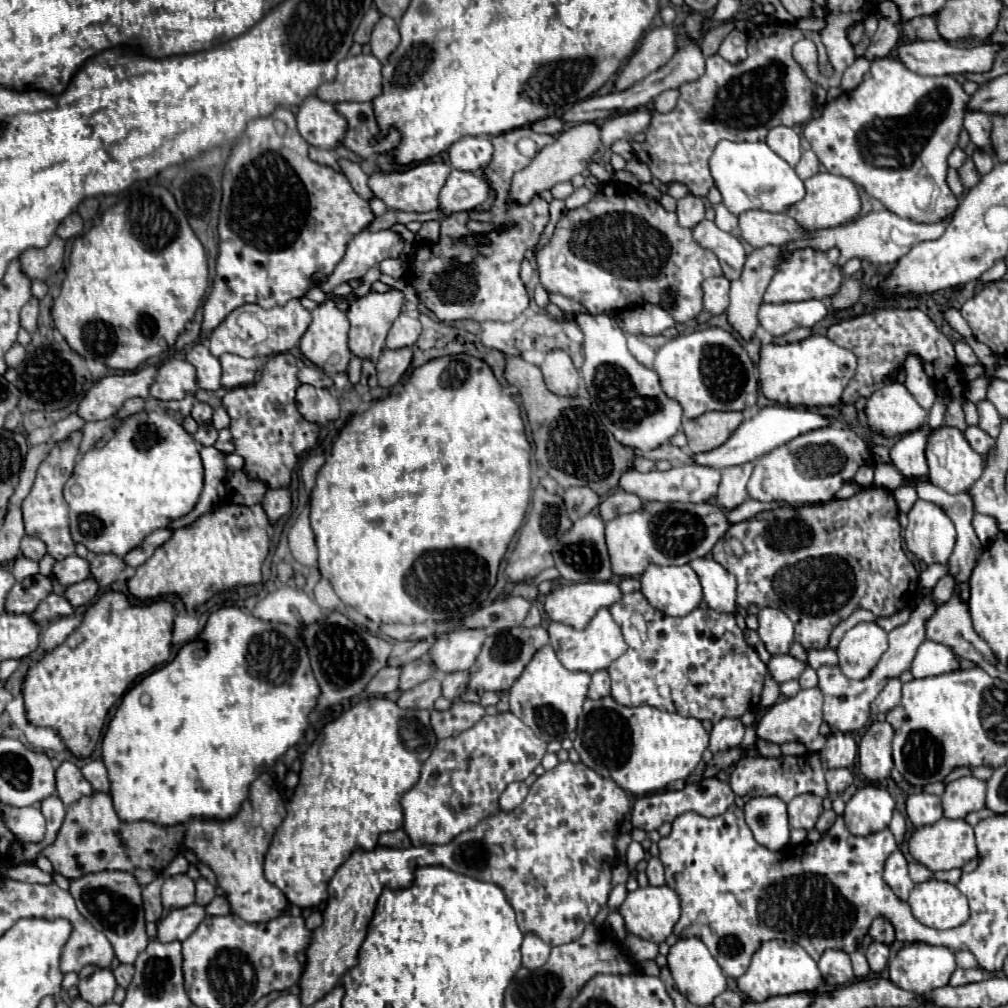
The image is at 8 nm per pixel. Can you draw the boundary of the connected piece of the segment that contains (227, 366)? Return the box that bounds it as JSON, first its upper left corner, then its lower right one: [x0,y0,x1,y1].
[219,353,259,389]

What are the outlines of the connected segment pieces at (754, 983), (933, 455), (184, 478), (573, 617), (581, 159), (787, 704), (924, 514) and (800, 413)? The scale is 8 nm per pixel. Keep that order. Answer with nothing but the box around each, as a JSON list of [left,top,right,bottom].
[[737,940,823,1001],[927,427,983,493],[65,409,203,555],[545,581,623,629],[511,123,603,203],[757,687,825,751],[905,499,955,565],[691,405,831,469]]

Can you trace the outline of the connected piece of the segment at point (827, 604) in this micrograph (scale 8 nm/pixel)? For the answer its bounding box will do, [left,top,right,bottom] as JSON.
[713,487,919,649]

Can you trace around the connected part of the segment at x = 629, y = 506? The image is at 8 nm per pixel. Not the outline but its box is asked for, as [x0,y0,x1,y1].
[599,489,643,521]

